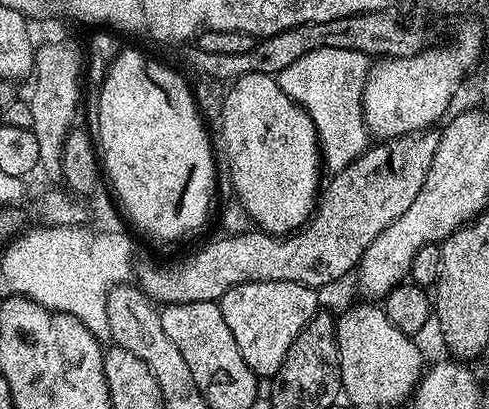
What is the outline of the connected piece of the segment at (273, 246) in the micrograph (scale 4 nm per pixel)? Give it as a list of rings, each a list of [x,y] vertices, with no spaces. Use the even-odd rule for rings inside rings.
[[[431,127],[429,129],[419,129],[417,133],[406,133],[402,137],[391,137],[383,140],[381,143],[374,143],[367,148],[356,160],[354,160],[348,167],[342,169],[340,172],[333,174],[329,179],[329,183],[323,186],[319,200],[316,205],[316,210],[311,216],[310,220],[291,235],[275,235],[271,233],[263,233],[259,229],[249,229],[243,233],[222,235],[222,238],[204,246],[198,253],[180,261],[178,259],[166,265],[164,263],[158,265],[152,258],[142,256],[135,260],[133,278],[137,287],[148,297],[151,301],[158,305],[175,305],[176,303],[188,302],[217,302],[221,300],[223,294],[234,286],[243,285],[246,282],[300,282],[301,285],[308,286],[313,289],[319,289],[330,281],[336,281],[340,277],[353,272],[363,257],[364,251],[368,244],[372,243],[380,235],[384,228],[395,222],[400,215],[404,215],[408,211],[408,206],[419,195],[421,187],[424,185],[424,179],[427,178],[428,169],[432,165],[432,158],[436,155],[436,147],[438,146],[438,139],[440,133],[437,128]]]

